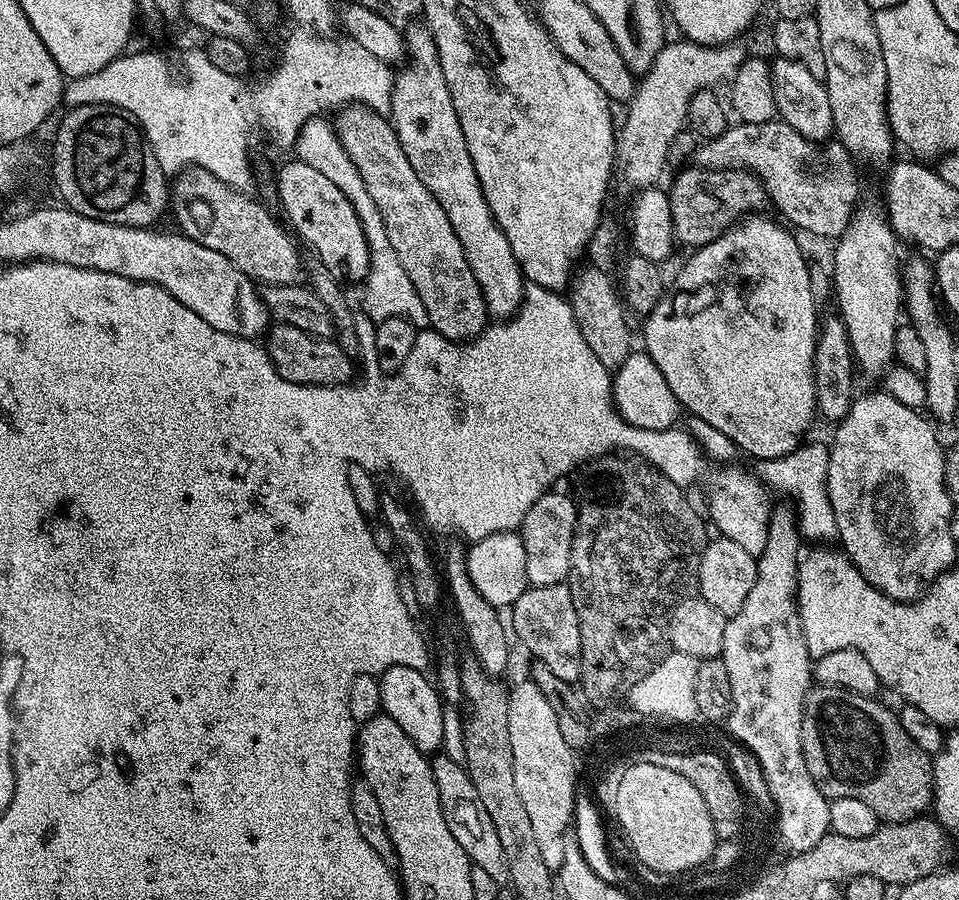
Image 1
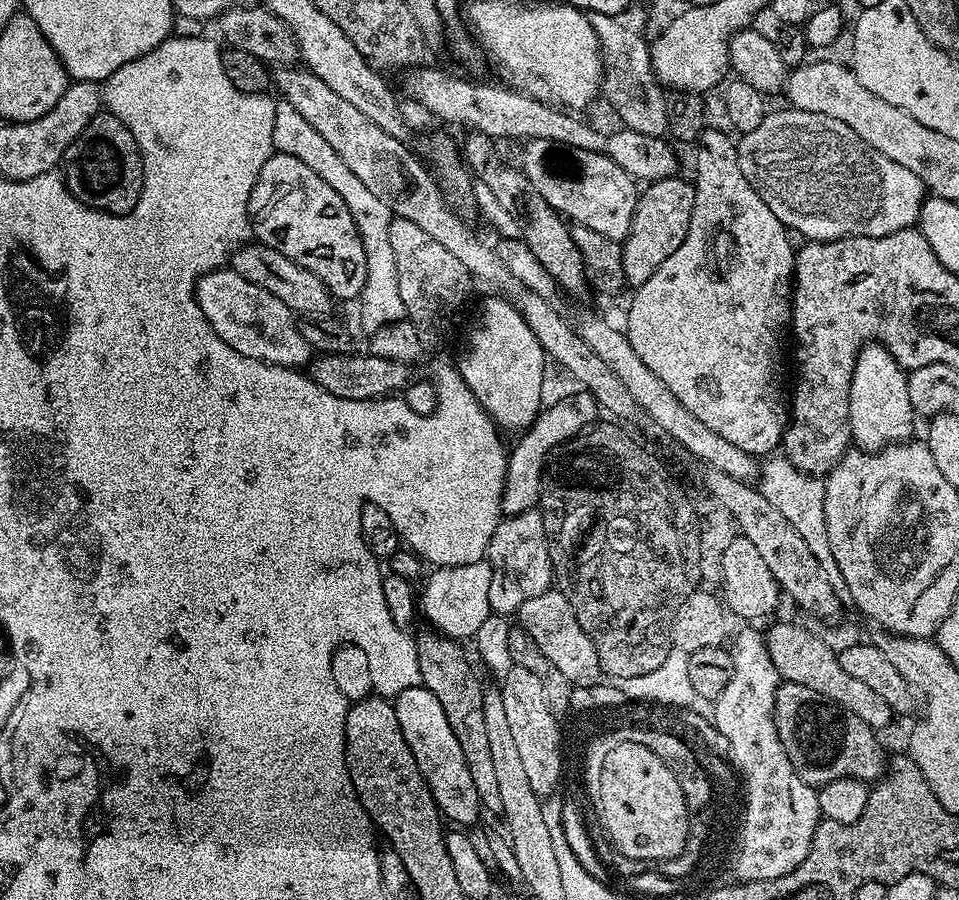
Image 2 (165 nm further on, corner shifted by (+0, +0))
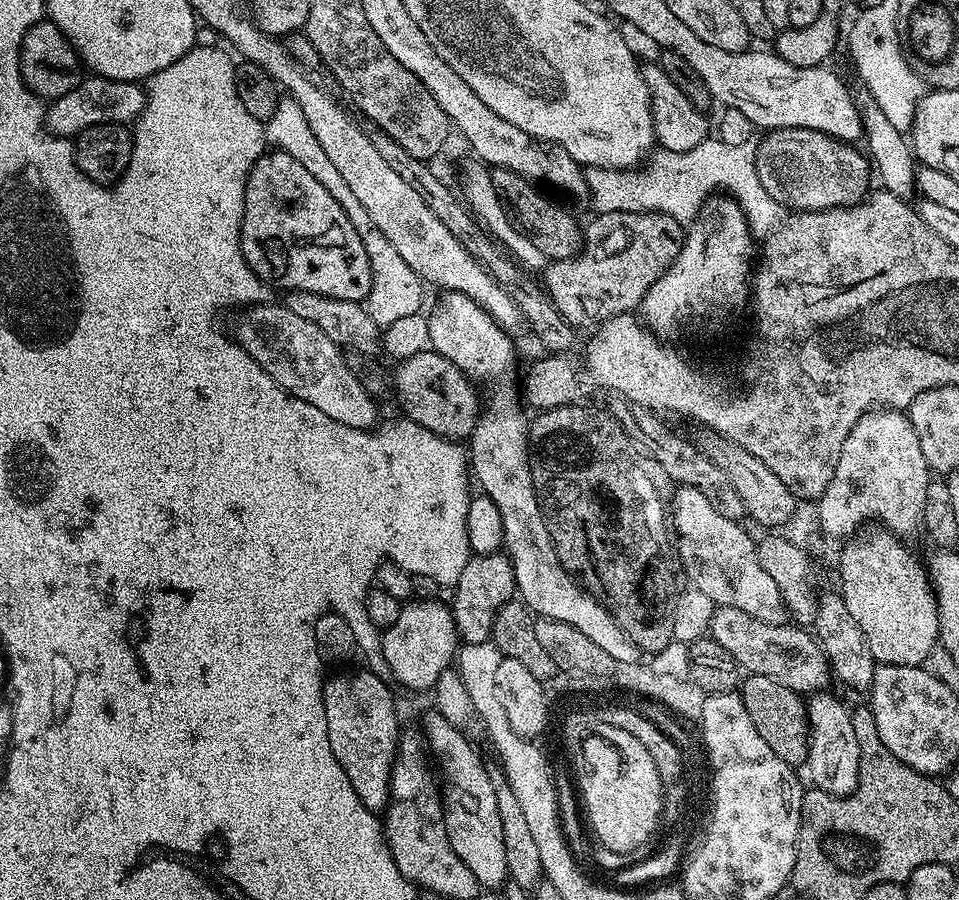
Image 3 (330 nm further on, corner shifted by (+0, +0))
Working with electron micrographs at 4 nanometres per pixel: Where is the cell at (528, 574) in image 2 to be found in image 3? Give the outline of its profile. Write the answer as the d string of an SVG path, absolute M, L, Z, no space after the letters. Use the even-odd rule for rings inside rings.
M500 550L484 555L469 555L466 570L462 570L462 578L458 578L453 592L456 593L450 599L450 607L457 637L464 644L491 640L494 614L507 600L517 595L514 570L507 555Z

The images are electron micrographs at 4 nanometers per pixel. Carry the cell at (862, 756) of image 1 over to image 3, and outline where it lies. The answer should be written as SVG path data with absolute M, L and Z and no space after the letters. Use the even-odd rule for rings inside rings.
M751 674L743 677L738 691L746 706L746 714L750 714L750 722L754 722L754 730L762 734L770 750L774 750L782 762L803 765L808 758L808 709L801 693L782 686L782 682L774 682L774 678Z

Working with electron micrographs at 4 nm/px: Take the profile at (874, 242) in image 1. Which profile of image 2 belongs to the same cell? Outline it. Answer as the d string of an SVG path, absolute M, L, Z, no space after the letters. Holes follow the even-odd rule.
M867 344L858 354L850 382L851 443L857 449L877 452L887 444L903 444L913 439L908 372L882 344Z

